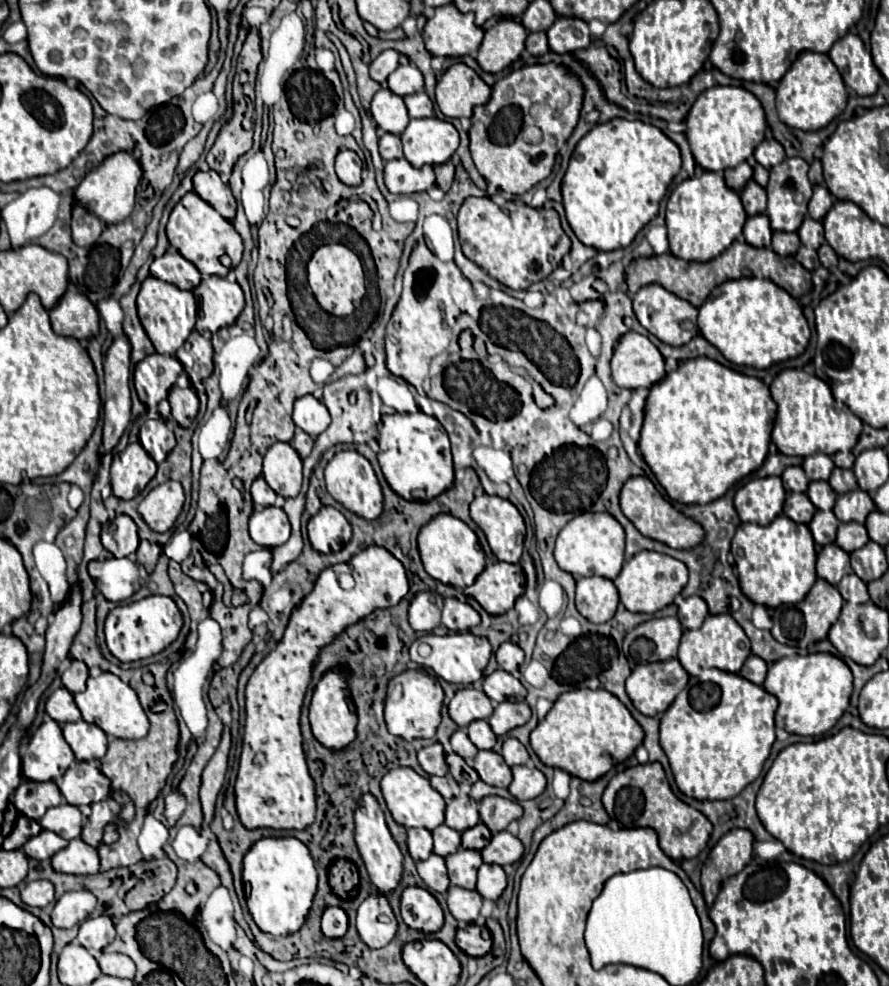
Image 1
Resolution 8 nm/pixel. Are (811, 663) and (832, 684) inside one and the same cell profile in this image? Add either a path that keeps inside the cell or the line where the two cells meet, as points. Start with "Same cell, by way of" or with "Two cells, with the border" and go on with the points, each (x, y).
Same cell, by way of (834, 678)

